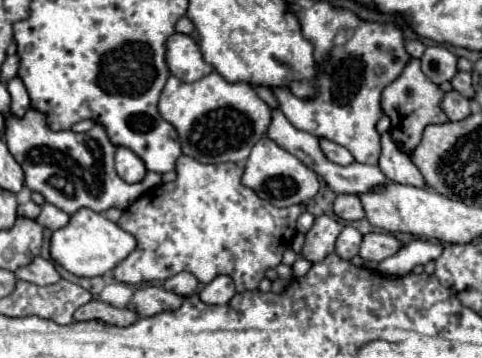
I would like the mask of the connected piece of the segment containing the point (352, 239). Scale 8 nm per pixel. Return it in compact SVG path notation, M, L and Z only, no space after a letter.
M345 226L341 230L341 234L337 236L337 242L335 242L335 254L339 258L345 258L345 260L351 260L353 256L359 254L359 244L361 244L363 236L357 228L353 226Z

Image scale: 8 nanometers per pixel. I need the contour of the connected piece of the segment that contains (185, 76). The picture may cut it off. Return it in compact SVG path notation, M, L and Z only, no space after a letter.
M187 34L169 36L169 42L165 42L165 62L169 72L183 82L197 82L213 72L213 66L203 60L197 42Z

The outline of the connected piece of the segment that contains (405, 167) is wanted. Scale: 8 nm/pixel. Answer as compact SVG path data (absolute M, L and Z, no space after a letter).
M385 132L381 136L381 158L379 158L381 172L399 184L413 184L413 186L425 186L425 180L417 166L411 162L409 154L405 154L397 142L393 142L391 134Z

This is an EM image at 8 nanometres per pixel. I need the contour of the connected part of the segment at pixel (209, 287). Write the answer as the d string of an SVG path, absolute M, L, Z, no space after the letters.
M221 274L203 286L199 296L205 304L227 304L235 296L235 292L237 290L233 286L233 280L225 274Z

